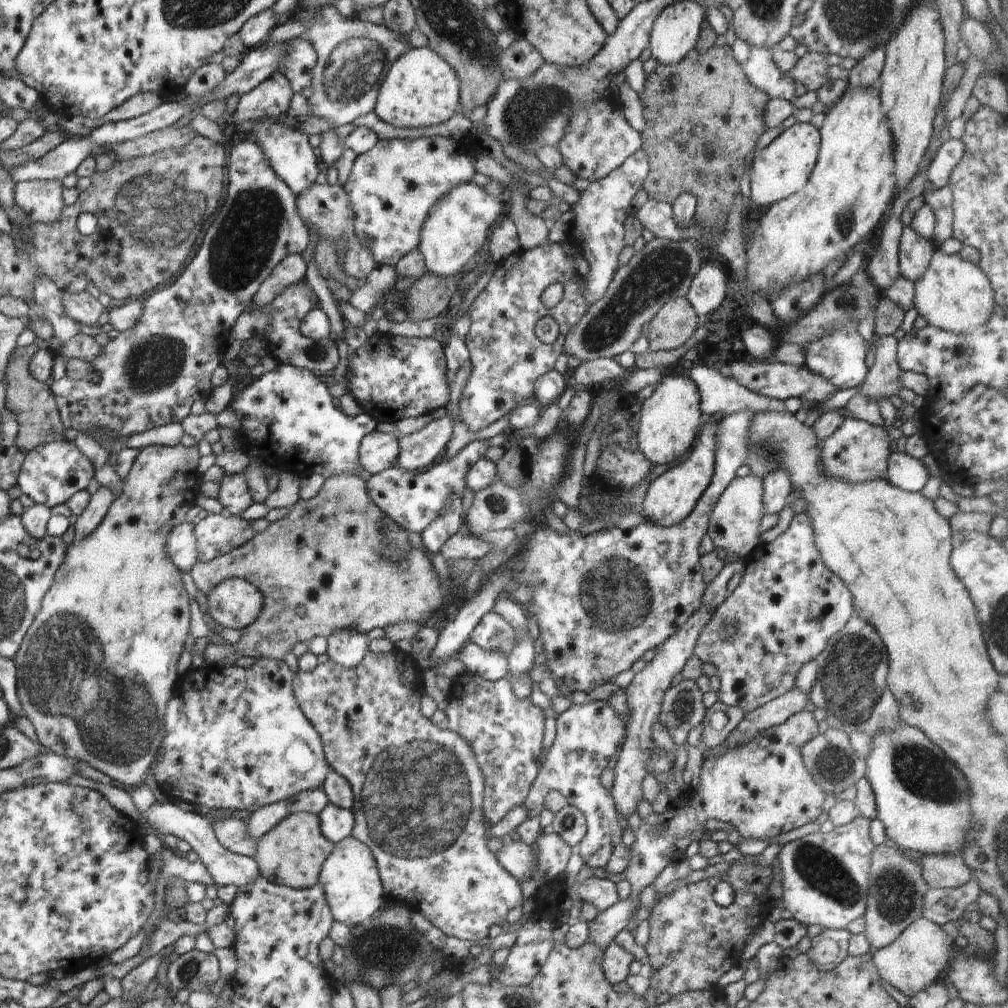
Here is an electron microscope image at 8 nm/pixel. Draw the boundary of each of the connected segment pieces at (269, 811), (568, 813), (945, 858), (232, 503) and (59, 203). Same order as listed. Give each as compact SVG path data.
M283 800L271 805L263 806L248 816L246 823L247 835L257 841L269 830L276 826L286 815L290 814L288 807L291 800Z
M566 804L555 814L552 823L544 829L546 833L556 833L571 847L578 844L586 834L585 816L575 806Z
M924 855L920 858L921 875L932 889L953 889L966 884L971 870L958 855Z
M225 474L220 480L219 498L225 514L242 514L253 500L243 474Z
M59 180L20 181L15 186L15 201L31 223L57 223L65 206L63 188Z

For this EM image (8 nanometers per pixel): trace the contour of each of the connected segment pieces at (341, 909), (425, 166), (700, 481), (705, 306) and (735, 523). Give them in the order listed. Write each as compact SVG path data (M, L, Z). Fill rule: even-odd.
M352 835L340 839L333 845L332 852L322 865L318 883L324 889L333 920L343 922L351 929L367 918L375 916L383 904L388 902L371 848Z
M464 134L459 141L438 135L415 140L380 139L369 151L356 157L343 187L353 208L356 236L369 244L369 249L378 265L394 267L407 252L416 249L428 211L460 183L471 182L476 170L469 154L480 152L476 148L478 144L474 137Z
M705 418L699 432L700 435L694 441L694 448L692 448L690 456L684 462L672 466L652 480L642 504L644 520L668 528L683 521L694 510L701 494L704 494L704 491L708 488L715 469L715 450L718 444L715 434L719 426L718 422L714 419Z
M715 265L702 266L698 269L685 296L697 316L704 317L720 308L726 296L727 283L722 269Z
M754 475L734 477L734 480L719 496L708 523L708 536L712 539L715 549L722 552L727 550L737 554L741 558L747 558L748 554L762 543L760 540L760 519L763 514L763 480Z

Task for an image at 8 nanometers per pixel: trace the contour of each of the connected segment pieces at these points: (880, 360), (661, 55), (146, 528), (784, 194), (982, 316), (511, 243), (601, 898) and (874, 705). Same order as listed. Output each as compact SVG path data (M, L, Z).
M878 334L873 344L870 344L870 348L874 349L875 360L859 390L873 401L898 394L902 389L899 379L902 370L897 361L897 344L898 340L894 335Z
M678 1L667 6L655 18L649 36L651 58L663 65L679 63L695 48L700 31L705 27L705 10L701 4L694 1Z
M182 444L174 446L152 445L139 450L130 472L123 480L122 492L109 506L99 525L78 544L72 544L68 547L66 561L59 566L53 585L43 598L39 614L32 621L30 630L23 638L23 642L16 653L16 658L13 658L18 675L17 697L22 705L24 717L32 722L43 748L54 754L90 764L92 768L100 770L100 772L110 776L112 780L123 784L126 790L129 790L132 786L137 788L135 787L136 784L144 782L148 770L152 768L157 758L158 748L161 747L161 742L165 737L165 710L180 675L177 671L177 664L180 654L185 648L186 636L189 633L190 604L188 603L188 593L184 589L184 583L182 583L181 572L166 552L166 541L170 531L176 525L186 522L186 513L196 504L195 498L201 483L201 475L197 471L200 457L197 446L187 447Z
M797 122L784 130L762 151L755 153L751 164L751 199L758 206L772 206L798 192L810 178L820 150L819 130L811 123Z
M935 249L926 272L914 286L913 308L927 324L959 335L987 323L996 306L987 274L958 253L947 254Z
M500 217L500 224L492 230L490 241L488 242L488 250L490 251L492 261L499 263L512 253L520 250L519 234L516 225L512 219Z
M590 877L576 887L580 899L594 904L598 912L610 908L619 900L617 884L609 879Z
M853 614L839 633L833 634L815 658L818 678L810 690L809 700L816 708L873 737L878 731L893 731L901 723L898 701L887 683L889 654L876 629Z

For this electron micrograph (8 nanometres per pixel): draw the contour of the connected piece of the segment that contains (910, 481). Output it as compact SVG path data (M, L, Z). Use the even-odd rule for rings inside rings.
M896 451L888 456L888 468L882 478L905 491L918 492L929 479L929 469L922 459Z

